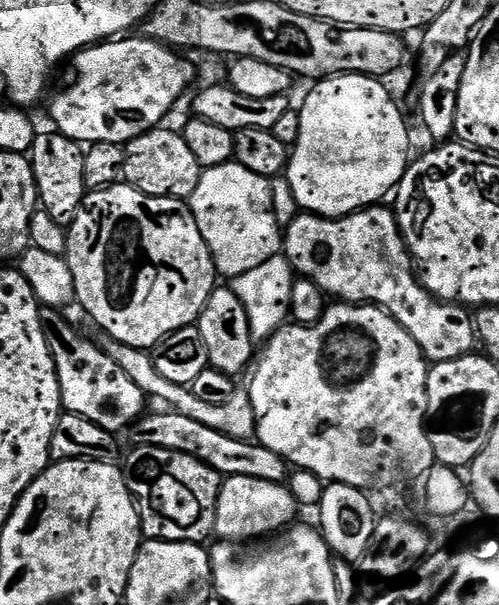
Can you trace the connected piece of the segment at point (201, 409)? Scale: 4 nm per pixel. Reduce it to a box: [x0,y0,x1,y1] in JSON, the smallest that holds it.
[106,342,256,439]

